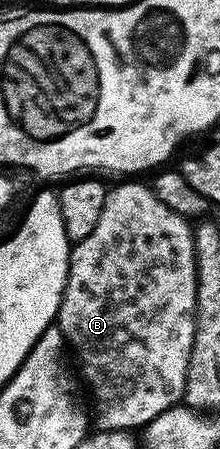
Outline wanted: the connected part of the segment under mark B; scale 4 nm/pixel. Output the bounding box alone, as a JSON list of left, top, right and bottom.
[56,183,198,432]

